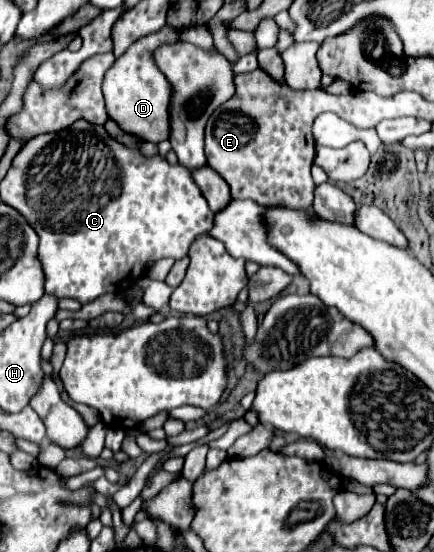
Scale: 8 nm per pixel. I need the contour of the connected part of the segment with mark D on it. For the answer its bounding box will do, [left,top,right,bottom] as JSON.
[102,25,180,143]

